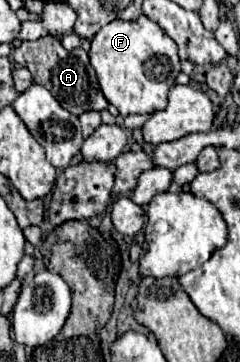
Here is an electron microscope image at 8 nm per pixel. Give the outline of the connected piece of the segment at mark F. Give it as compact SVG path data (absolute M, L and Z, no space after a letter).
M147 16L137 20L113 20L91 40L91 66L97 72L101 92L125 118L129 114L153 114L165 108L167 90L181 72L173 38Z

